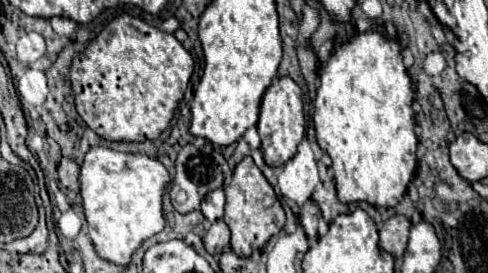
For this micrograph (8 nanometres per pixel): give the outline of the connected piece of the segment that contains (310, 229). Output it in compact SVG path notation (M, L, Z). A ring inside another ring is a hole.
M307 200L303 206L301 206L301 212L299 212L299 220L301 220L301 226L305 228L305 234L315 240L317 238L317 220L321 216L321 210L319 206L313 202L313 200Z

